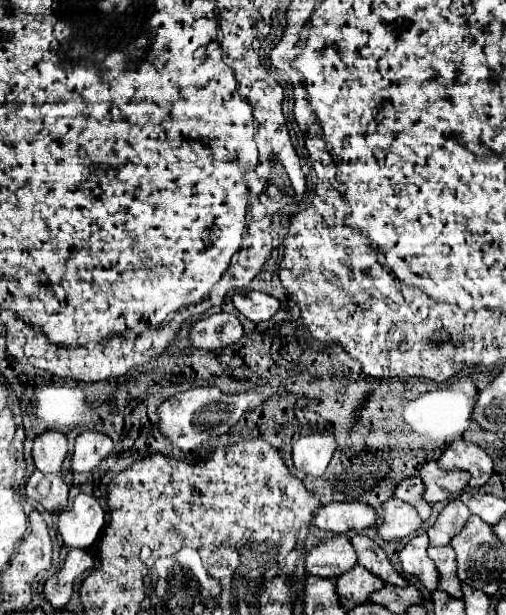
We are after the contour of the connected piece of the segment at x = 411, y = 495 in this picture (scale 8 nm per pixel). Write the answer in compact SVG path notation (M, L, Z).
M419 476L401 480L401 482L395 486L393 496L399 498L399 500L403 500L403 502L407 502L407 504L411 504L411 506L417 510L419 518L423 518L423 520L429 518L431 506L423 500L423 482L421 482Z

